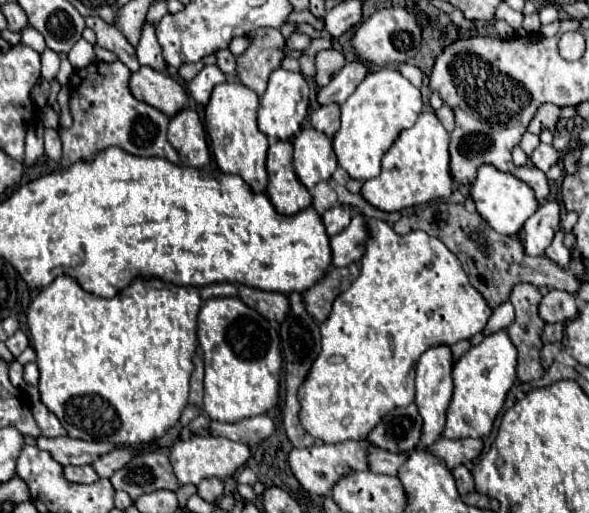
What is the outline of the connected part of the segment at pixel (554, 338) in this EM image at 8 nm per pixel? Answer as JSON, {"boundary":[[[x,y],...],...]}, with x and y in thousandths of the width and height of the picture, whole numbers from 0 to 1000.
{"boundary":[[[939,630],[939,634],[925,634],[925,641],[922,641],[922,665],[925,669],[946,669],[946,665],[952,665],[956,661],[956,641],[959,641],[959,634],[956,630]]]}

